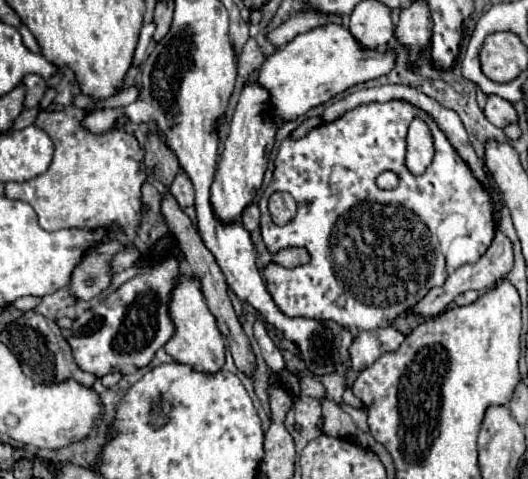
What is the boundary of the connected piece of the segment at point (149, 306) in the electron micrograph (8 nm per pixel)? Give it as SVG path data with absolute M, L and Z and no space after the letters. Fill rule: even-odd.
M167 258L163 264L155 266L151 272L137 274L135 278L127 280L117 292L109 294L99 306L83 312L75 320L75 324L71 328L73 336L67 338L79 368L85 370L85 372L91 372L95 376L105 376L105 374L109 374L113 370L117 370L121 374L131 374L131 372L147 366L151 362L153 354L161 346L165 346L167 340L173 336L173 324L171 324L169 312L167 312L167 304L169 304L169 290L173 290L177 276L179 276L177 260L175 258Z

